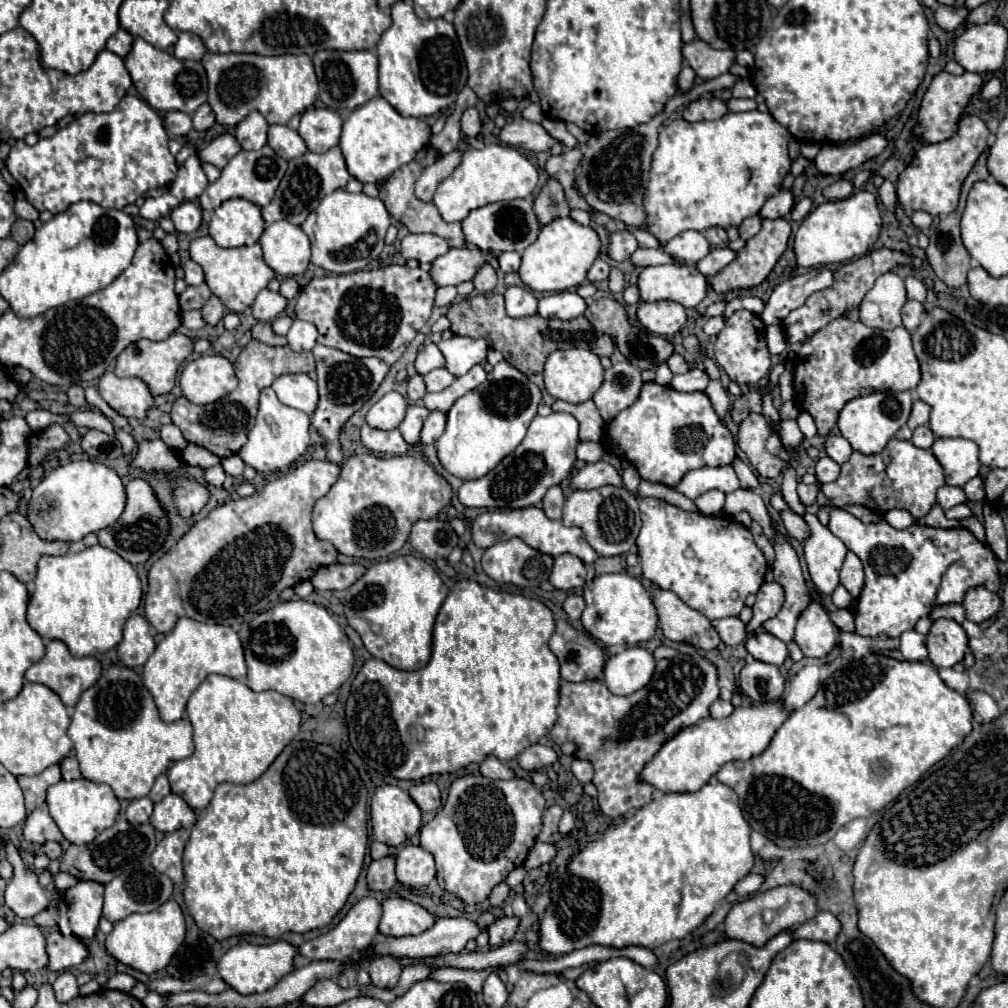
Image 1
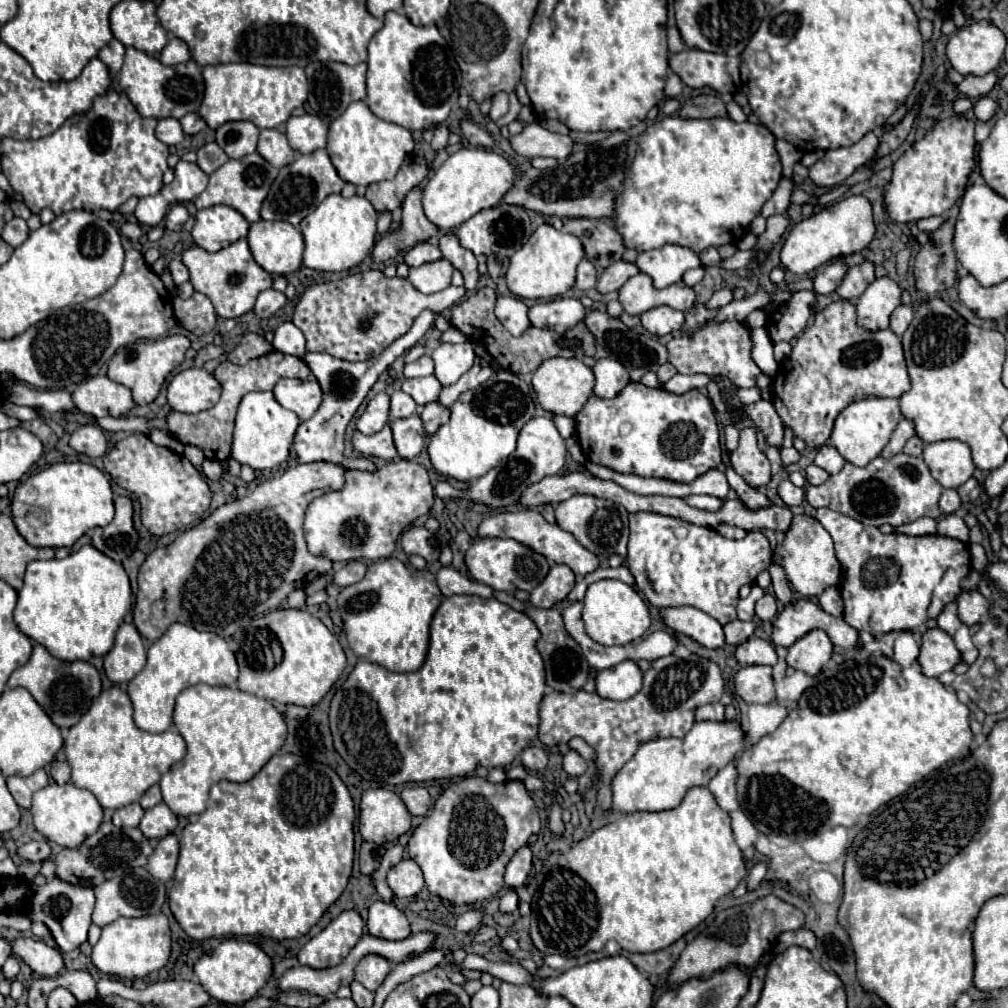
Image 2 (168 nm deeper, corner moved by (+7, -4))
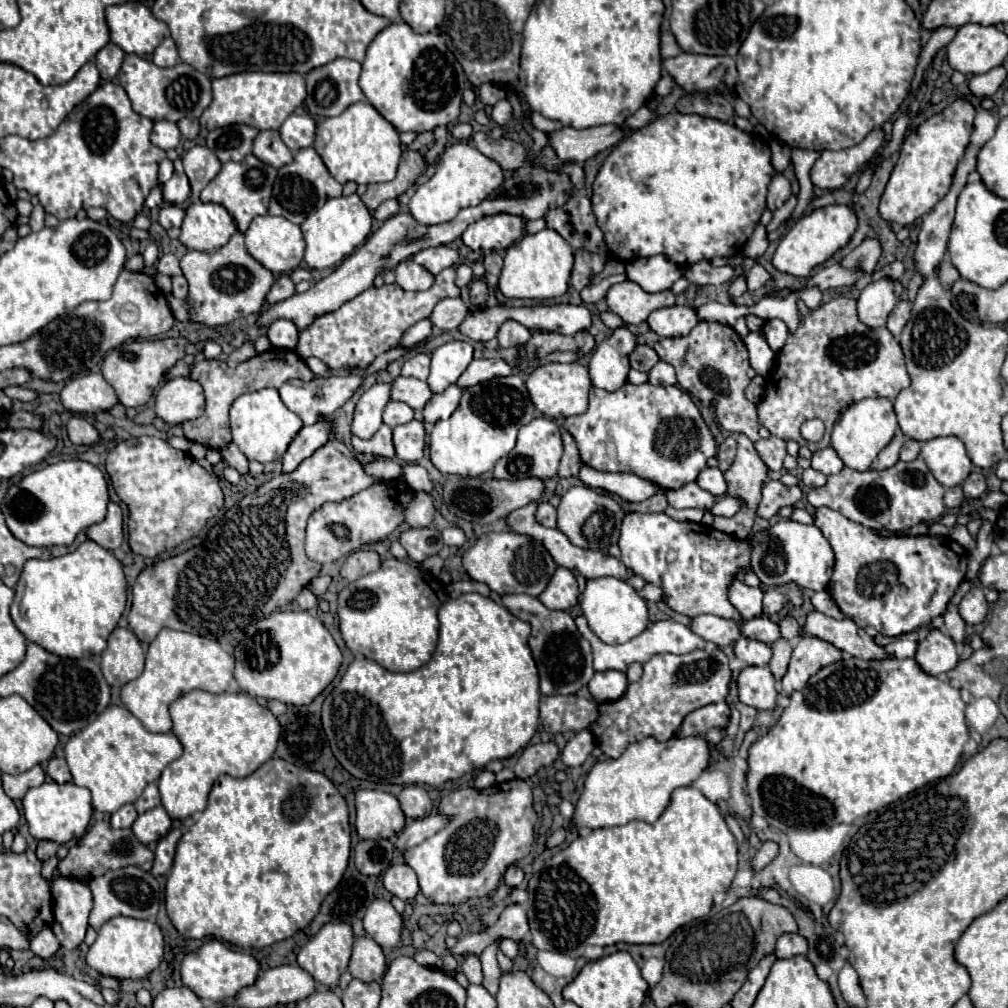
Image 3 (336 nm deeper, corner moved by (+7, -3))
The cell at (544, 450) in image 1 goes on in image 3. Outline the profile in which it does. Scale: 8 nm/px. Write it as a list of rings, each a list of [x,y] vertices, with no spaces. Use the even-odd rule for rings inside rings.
[[[540,416],[540,418],[534,418],[530,424],[520,428],[516,446],[512,448],[508,458],[504,458],[494,468],[494,476],[496,478],[506,478],[506,480],[518,480],[518,478],[528,478],[528,476],[536,476],[540,480],[548,480],[548,478],[556,476],[556,470],[558,470],[558,464],[560,464],[560,456],[562,456],[560,430],[554,424],[554,420]]]

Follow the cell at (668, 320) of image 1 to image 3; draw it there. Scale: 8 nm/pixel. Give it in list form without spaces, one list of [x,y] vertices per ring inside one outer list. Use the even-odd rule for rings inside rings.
[[[688,304],[660,308],[648,316],[650,328],[658,336],[664,336],[664,338],[686,336],[698,322],[700,322],[700,318],[696,314],[696,308],[688,306]]]

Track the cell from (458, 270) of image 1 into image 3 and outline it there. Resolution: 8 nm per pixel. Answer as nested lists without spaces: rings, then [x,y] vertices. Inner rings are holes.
[[[414,260],[400,262],[394,274],[396,274],[396,284],[404,290],[428,290],[434,282],[434,276]]]

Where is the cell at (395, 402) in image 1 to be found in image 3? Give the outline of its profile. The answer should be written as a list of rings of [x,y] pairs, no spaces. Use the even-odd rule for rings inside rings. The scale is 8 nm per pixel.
[[[378,382],[372,388],[368,388],[354,408],[352,434],[364,440],[372,438],[382,424],[382,410],[388,404],[388,400],[390,400],[390,384]]]

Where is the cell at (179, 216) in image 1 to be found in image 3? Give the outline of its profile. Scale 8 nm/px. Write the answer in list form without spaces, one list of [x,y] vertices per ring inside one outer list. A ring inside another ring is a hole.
[[[164,204],[160,208],[158,222],[160,222],[162,228],[166,228],[166,230],[168,228],[180,228],[182,220],[184,220],[184,210],[180,206],[176,206],[176,204]]]

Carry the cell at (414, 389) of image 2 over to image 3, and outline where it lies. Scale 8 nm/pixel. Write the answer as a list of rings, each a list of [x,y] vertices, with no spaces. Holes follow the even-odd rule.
[[[398,376],[390,386],[390,398],[396,402],[408,404],[412,410],[418,410],[426,406],[426,402],[432,398],[432,392],[428,384],[418,378]]]

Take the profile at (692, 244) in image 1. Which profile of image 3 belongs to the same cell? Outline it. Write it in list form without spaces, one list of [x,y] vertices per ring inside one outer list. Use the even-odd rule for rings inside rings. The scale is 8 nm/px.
[[[666,256],[636,258],[626,264],[628,280],[636,282],[644,292],[668,290],[678,278],[682,278],[684,268],[670,262]]]

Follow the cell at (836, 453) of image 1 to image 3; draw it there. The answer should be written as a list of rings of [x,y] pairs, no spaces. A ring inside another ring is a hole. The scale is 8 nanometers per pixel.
[[[824,448],[824,450],[814,452],[814,456],[812,456],[812,468],[818,470],[818,472],[822,472],[822,474],[826,474],[826,476],[830,476],[830,474],[838,474],[844,468],[844,464],[838,458],[838,454],[836,454],[834,448]]]

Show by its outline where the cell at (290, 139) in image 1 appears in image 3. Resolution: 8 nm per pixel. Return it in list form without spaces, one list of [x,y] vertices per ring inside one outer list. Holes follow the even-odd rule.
[[[262,130],[254,142],[254,154],[256,158],[260,158],[262,162],[268,162],[274,168],[280,168],[292,162],[292,152],[282,142],[278,130]]]

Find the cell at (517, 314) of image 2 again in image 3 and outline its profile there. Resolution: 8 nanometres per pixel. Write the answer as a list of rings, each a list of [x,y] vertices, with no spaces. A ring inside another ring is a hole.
[[[508,320],[500,326],[498,330],[498,342],[500,342],[500,348],[510,348],[510,346],[522,346],[530,340],[532,332],[522,326],[520,322],[514,322],[514,320]]]

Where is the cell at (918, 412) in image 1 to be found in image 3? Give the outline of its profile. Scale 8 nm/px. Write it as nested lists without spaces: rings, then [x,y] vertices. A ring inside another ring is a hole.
[[[898,432],[898,434],[894,436],[894,440],[876,456],[876,460],[872,462],[872,470],[892,468],[892,466],[898,462],[898,454],[900,454],[902,444],[904,444],[904,436]]]

